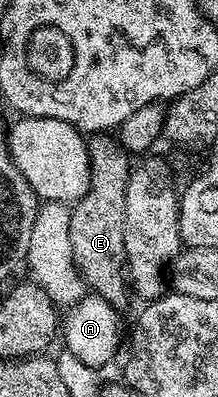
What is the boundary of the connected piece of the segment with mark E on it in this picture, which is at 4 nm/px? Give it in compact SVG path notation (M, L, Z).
M95 132L87 139L90 151L90 185L88 190L73 201L70 208L72 254L78 275L93 295L102 296L112 305L122 306L128 296L128 277L124 271L124 198L132 171L131 153L122 149L117 135Z

